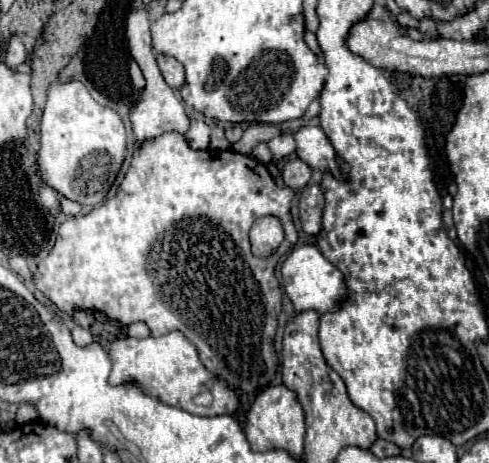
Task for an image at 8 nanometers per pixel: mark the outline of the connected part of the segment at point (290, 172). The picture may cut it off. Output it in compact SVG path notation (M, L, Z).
M293 158L293 160L289 160L289 162L283 166L281 174L283 174L285 184L297 192L297 190L301 190L301 188L307 186L307 182L309 182L309 178L311 178L311 168L309 168L303 160Z

